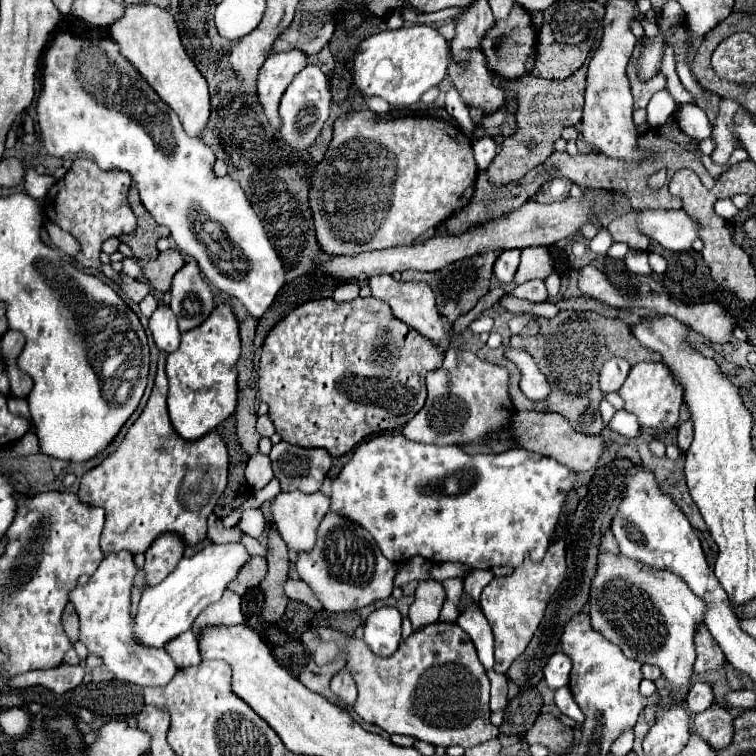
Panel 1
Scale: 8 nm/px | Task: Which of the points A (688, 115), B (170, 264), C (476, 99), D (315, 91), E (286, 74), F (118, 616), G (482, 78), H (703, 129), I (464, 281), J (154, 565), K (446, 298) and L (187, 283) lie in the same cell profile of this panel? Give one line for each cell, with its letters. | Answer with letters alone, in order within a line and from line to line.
A H
B
C G
D
E
F
I K
J
L

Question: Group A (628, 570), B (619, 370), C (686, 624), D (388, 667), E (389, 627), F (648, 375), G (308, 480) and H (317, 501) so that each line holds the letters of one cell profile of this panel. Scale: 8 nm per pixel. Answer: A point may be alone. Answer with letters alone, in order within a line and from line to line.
A C
B
D
E
F
G
H

